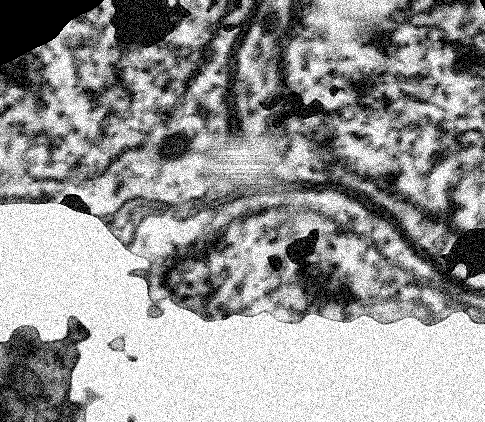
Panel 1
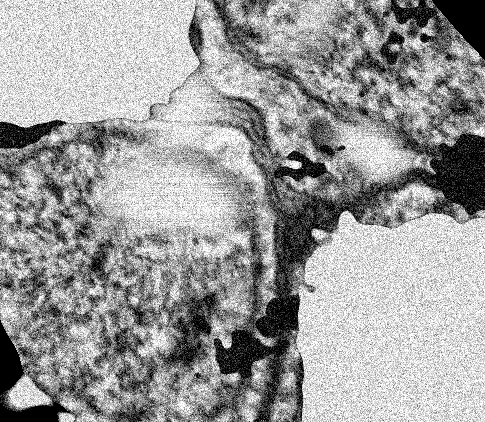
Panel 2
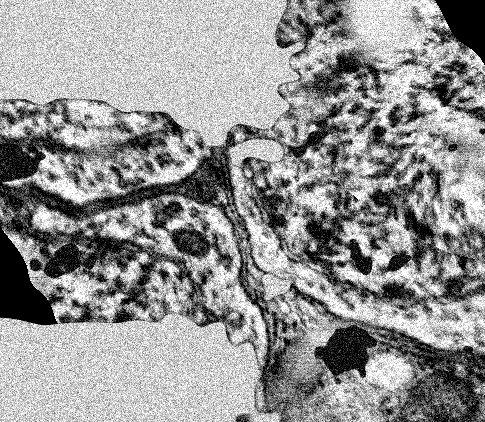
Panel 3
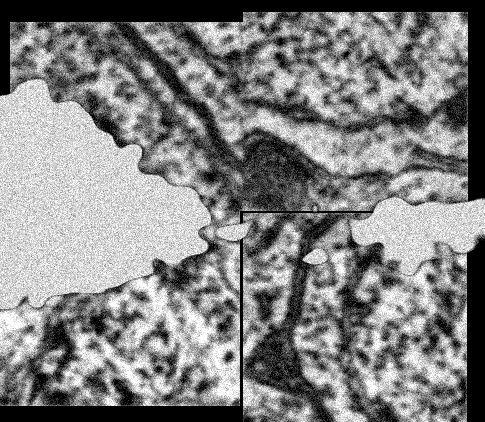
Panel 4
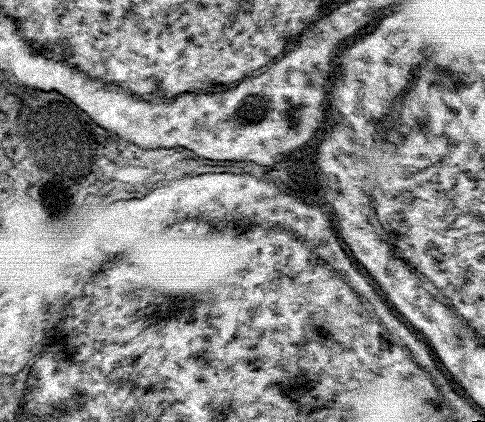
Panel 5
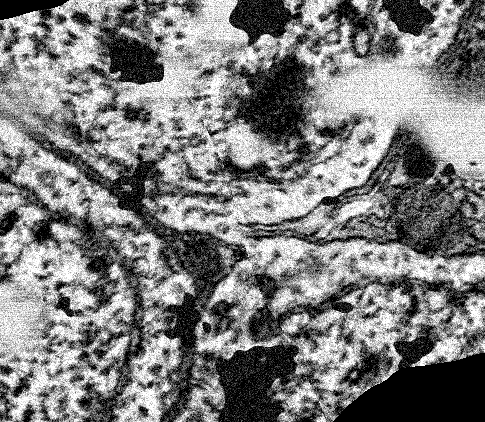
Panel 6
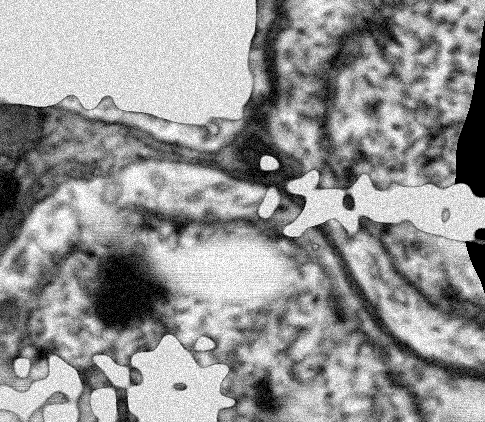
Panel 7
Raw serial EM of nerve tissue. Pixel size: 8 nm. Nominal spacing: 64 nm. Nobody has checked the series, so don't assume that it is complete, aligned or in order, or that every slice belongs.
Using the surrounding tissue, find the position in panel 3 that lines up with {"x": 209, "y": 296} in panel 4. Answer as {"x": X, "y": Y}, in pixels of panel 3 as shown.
{"x": 332, "y": 143}

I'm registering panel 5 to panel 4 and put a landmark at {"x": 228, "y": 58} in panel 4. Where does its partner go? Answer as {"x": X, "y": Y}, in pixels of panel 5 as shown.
{"x": 443, "y": 289}

